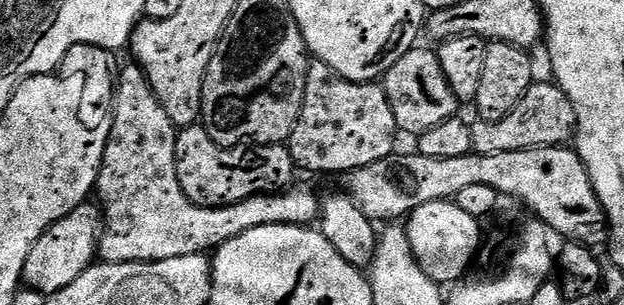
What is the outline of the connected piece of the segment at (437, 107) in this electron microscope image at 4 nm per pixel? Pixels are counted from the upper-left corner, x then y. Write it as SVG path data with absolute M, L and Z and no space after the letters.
M416 47L401 55L401 59L397 59L393 67L389 67L389 71L381 79L381 84L387 92L389 107L393 107L393 119L397 119L404 134L424 133L456 116L457 102L453 87L449 87L449 79L445 79L445 71L441 71L439 54L434 48Z

